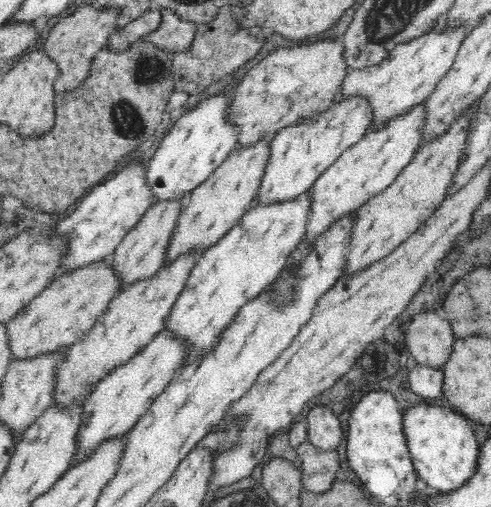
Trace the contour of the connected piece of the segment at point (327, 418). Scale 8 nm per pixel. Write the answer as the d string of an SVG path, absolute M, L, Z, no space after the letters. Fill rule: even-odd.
M323 405L314 406L306 418L308 441L315 447L329 451L339 445L343 431L333 410Z

